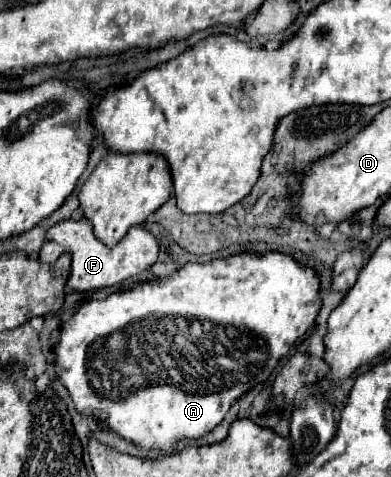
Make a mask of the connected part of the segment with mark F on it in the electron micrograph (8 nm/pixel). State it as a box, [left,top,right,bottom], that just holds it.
[40,218,158,292]

